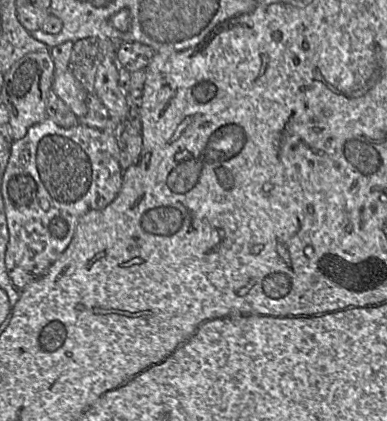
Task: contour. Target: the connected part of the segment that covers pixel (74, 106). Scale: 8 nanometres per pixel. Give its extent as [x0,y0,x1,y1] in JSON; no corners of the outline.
[52,69,89,117]

